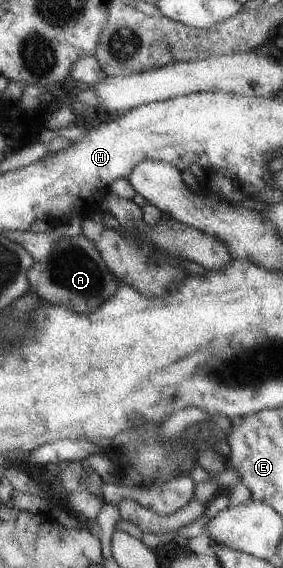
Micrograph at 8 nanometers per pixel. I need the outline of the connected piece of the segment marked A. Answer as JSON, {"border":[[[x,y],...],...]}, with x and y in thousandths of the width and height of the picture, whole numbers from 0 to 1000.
{"border":[[[293,412],[194,428],[159,460],[120,461],[99,477],[95,491],[110,514],[141,528],[223,533],[230,540],[251,540],[258,548],[279,548],[279,551],[343,544],[357,530],[385,526],[413,512],[406,488],[378,477],[336,431],[314,421],[300,421]]]}

